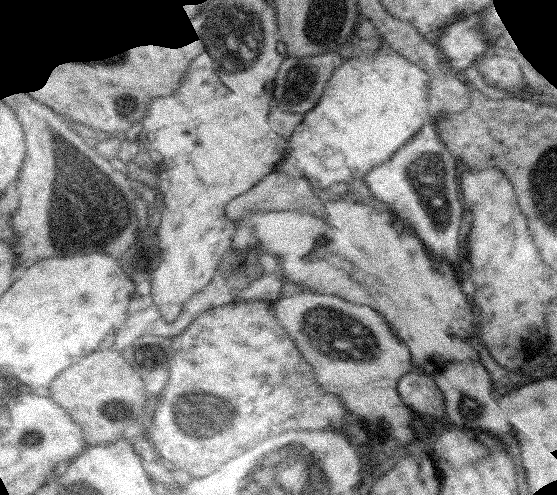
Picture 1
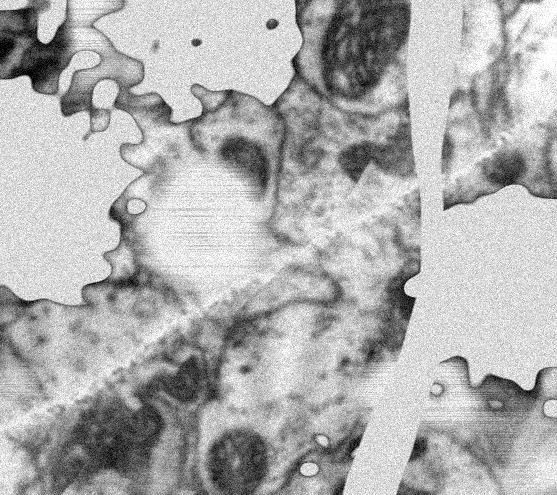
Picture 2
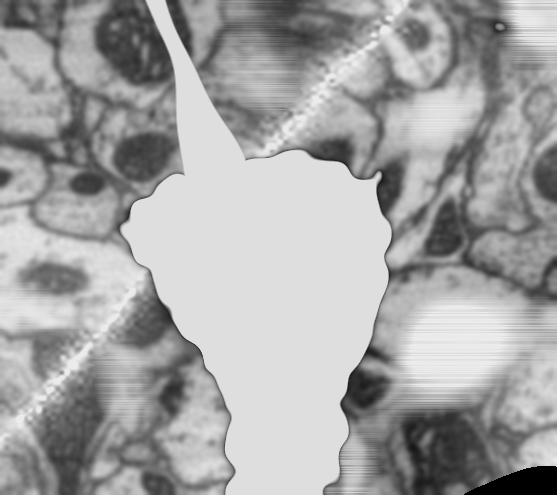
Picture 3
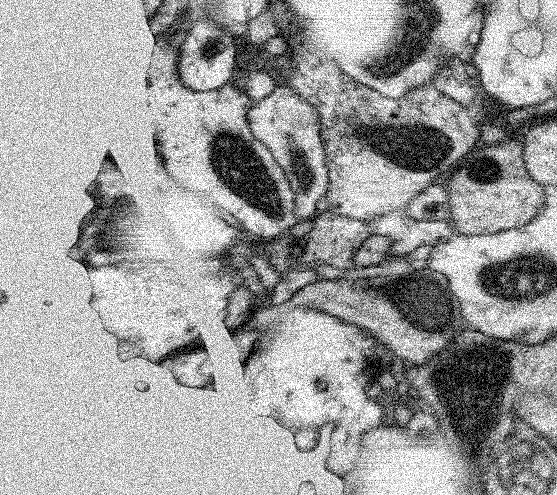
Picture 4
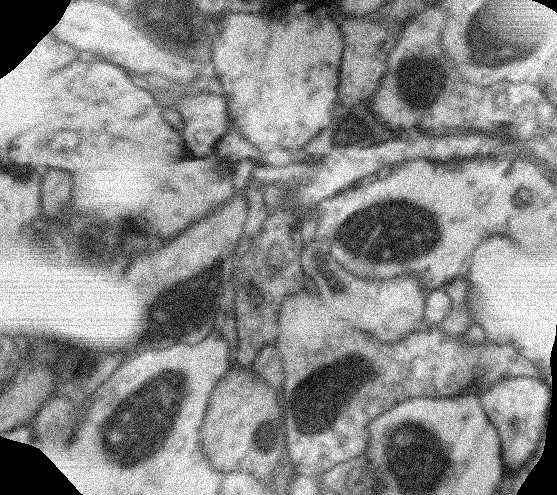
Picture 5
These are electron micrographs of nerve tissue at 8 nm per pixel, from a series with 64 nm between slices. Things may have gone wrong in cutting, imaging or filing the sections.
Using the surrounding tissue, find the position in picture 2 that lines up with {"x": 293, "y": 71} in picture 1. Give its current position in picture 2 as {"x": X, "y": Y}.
{"x": 183, "y": 392}

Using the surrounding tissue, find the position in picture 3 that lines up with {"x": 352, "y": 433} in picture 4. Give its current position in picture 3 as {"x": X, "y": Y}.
{"x": 182, "y": 449}

